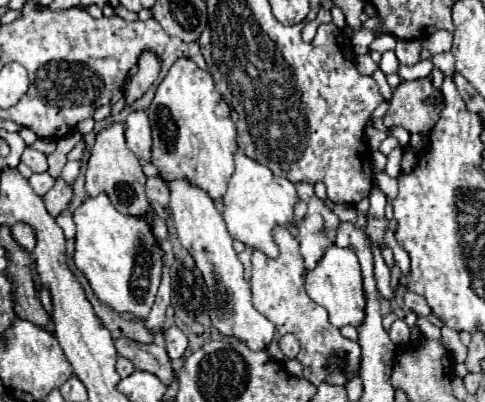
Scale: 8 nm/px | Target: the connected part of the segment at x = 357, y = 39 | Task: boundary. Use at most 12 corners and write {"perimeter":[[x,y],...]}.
{"perimeter":[[361,29],[353,35],[353,51],[357,55],[369,53],[375,31]]}

